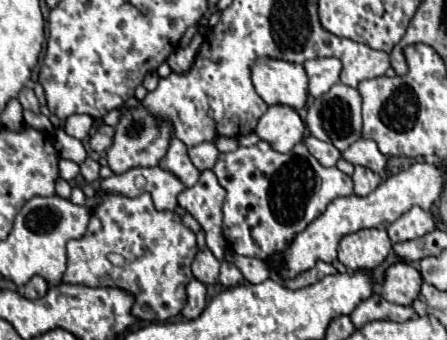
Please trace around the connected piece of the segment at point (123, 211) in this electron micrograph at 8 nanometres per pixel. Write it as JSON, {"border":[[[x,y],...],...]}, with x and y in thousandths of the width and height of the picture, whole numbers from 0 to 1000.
{"border":[[[226,568],[221,603],[204,626],[195,685],[181,703],[150,715],[150,797],[141,832],[177,832],[195,844],[262,844],[298,868],[302,891],[293,926],[311,944],[374,944],[405,921],[418,868],[418,779],[423,744],[441,726],[436,685],[409,662],[409,644],[387,621],[351,621],[338,574],[320,568],[311,579],[275,579],[266,568]]]}

